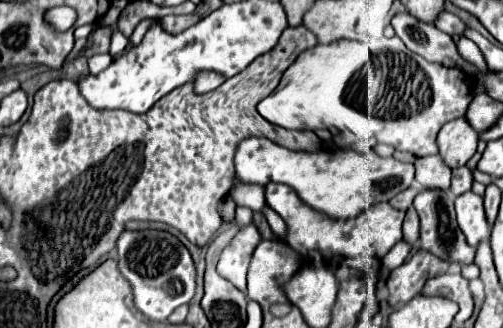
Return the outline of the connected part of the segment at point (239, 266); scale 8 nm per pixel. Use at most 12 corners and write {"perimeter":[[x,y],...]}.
{"perimeter":[[256,226],[238,230],[218,262],[222,278],[246,292],[246,272],[260,242]]}

